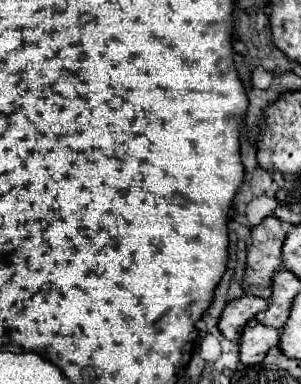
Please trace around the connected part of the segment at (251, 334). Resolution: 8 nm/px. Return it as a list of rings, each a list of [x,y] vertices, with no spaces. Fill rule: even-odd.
[[[257,320],[245,324],[241,340],[239,340],[239,360],[245,366],[259,364],[267,352],[279,344],[279,330],[269,328],[265,324],[259,324]]]

